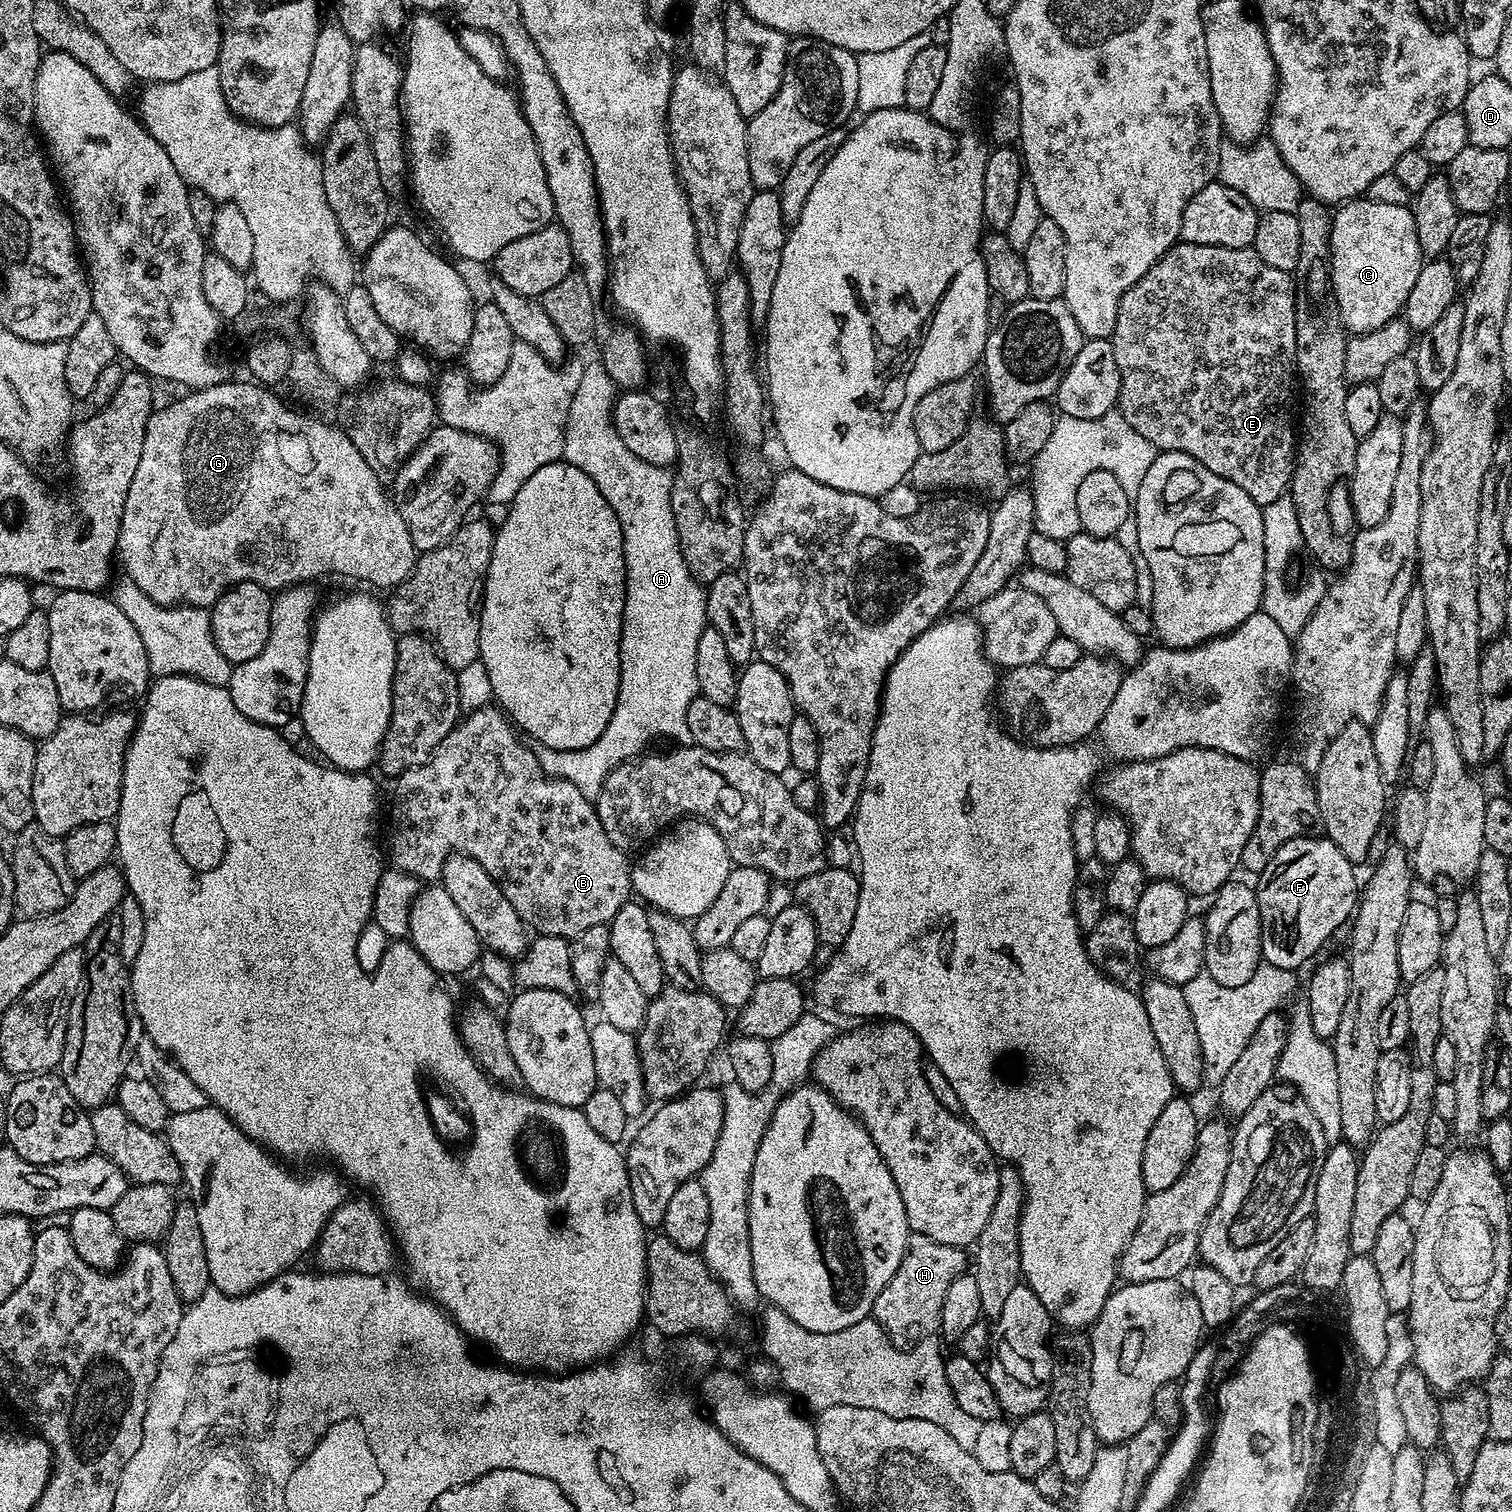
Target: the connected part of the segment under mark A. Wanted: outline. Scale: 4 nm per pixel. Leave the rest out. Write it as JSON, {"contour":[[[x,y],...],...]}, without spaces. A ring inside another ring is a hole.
{"contour":[[[626,446],[568,448],[566,456],[572,456],[572,460],[576,460],[574,466],[578,466],[582,474],[590,474],[590,478],[594,478],[594,486],[602,490],[602,498],[610,502],[610,510],[618,514],[618,526],[622,526],[626,594],[620,635],[620,685],[614,714],[610,714],[610,723],[606,725],[606,730],[602,730],[598,742],[582,750],[540,748],[536,757],[548,776],[574,782],[574,786],[578,786],[582,794],[595,798],[602,790],[608,775],[624,761],[639,757],[647,749],[644,747],[651,742],[652,736],[664,736],[667,732],[687,733],[686,710],[693,698],[700,695],[696,661],[698,638],[702,638],[708,624],[706,588],[701,581],[692,577],[678,546],[678,530],[674,526],[674,514],[670,510],[672,472],[667,467],[651,465],[650,462],[638,458]]]}

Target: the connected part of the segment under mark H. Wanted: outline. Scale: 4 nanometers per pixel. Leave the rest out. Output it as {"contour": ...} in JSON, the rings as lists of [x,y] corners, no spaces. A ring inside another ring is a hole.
{"contour":[[[909,1231],[902,1262],[898,1262],[894,1278],[882,1286],[882,1294],[874,1298],[871,1319],[882,1325],[896,1342],[919,1342],[935,1337],[940,1332],[942,1301],[946,1298],[946,1290],[950,1290],[950,1282],[954,1282],[954,1278],[965,1275],[964,1255],[965,1249],[946,1246]]]}

